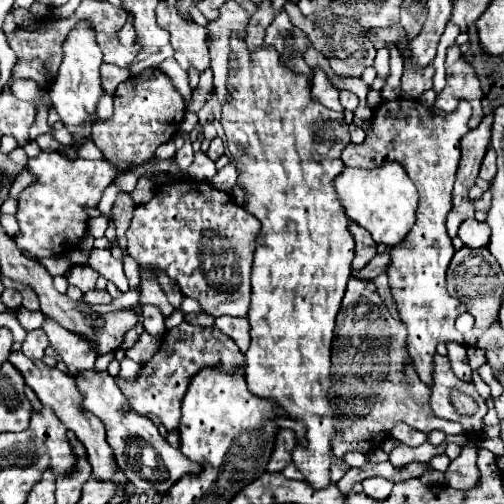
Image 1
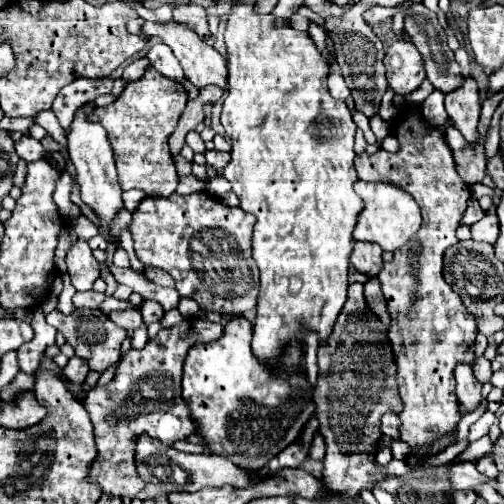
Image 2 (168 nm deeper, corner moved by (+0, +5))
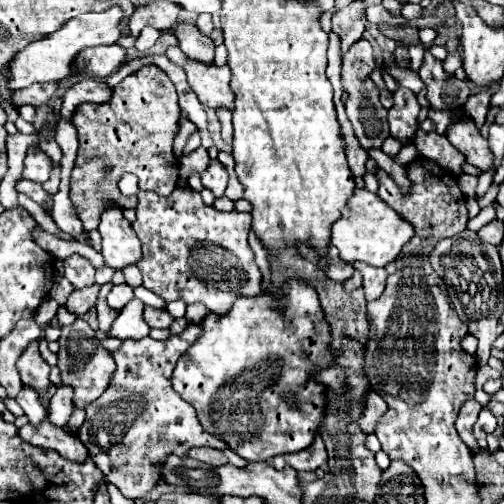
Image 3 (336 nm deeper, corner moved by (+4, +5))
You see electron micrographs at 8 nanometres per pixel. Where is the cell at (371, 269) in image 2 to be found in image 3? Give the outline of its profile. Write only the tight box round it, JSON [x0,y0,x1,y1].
[354,262,386,300]

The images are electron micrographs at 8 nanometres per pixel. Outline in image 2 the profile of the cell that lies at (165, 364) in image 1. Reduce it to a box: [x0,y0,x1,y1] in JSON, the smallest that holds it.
[84,318,222,498]

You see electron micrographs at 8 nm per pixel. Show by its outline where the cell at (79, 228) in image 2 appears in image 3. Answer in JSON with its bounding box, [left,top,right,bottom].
[70,66,180,230]

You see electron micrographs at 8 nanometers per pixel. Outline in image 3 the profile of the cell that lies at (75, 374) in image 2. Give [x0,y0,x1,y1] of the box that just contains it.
[48,386,72,426]

